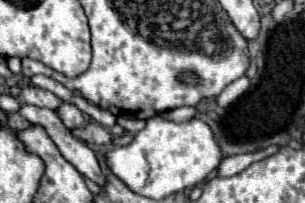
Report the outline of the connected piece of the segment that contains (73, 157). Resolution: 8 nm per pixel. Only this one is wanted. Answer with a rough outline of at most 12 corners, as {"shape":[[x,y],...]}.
{"shape":[[35,105],[19,109],[27,121],[43,125],[81,175],[107,185],[95,153],[65,129],[55,111]]}

